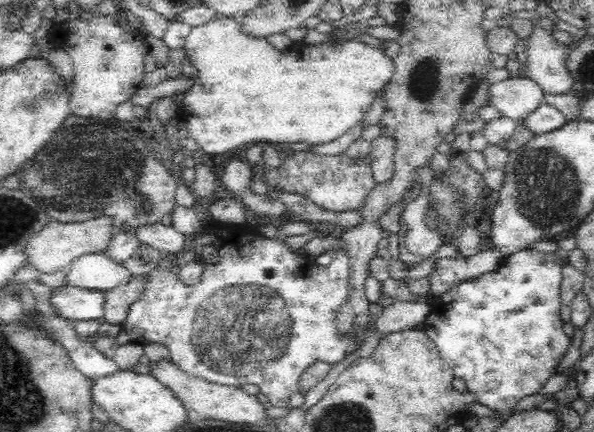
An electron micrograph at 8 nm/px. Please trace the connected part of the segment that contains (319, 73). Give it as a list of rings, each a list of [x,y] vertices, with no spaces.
[[[219,17],[207,24],[201,26],[194,26],[191,32],[187,35],[184,50],[186,55],[189,56],[191,64],[193,64],[193,70],[195,70],[195,76],[191,77],[191,86],[183,93],[183,100],[181,104],[178,104],[175,108],[174,117],[183,122],[183,132],[187,138],[193,138],[199,148],[210,154],[223,154],[223,152],[237,150],[243,150],[245,147],[251,144],[263,144],[270,142],[290,143],[290,142],[308,142],[314,144],[323,144],[323,142],[329,142],[329,140],[335,140],[339,138],[343,133],[347,132],[349,128],[357,125],[361,122],[363,114],[369,110],[369,106],[373,102],[373,94],[377,88],[385,86],[395,74],[395,63],[380,49],[375,46],[369,46],[368,44],[359,41],[357,38],[344,40],[331,44],[330,42],[315,45],[303,46],[300,54],[296,54],[295,51],[278,50],[273,47],[266,39],[267,36],[255,36],[244,29],[240,18]]]

